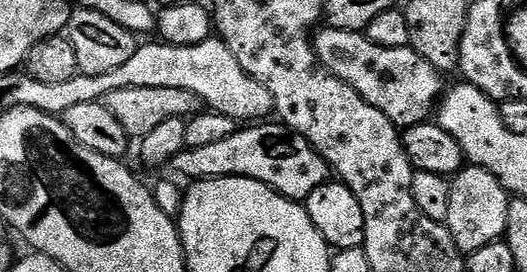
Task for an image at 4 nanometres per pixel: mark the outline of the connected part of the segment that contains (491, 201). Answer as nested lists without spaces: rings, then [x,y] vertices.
[[[467,165],[453,175],[450,191],[452,200],[448,203],[448,220],[444,225],[450,229],[452,240],[456,240],[463,255],[468,256],[499,241],[505,235],[511,195],[506,193],[496,176],[492,176],[492,172],[479,166]]]

